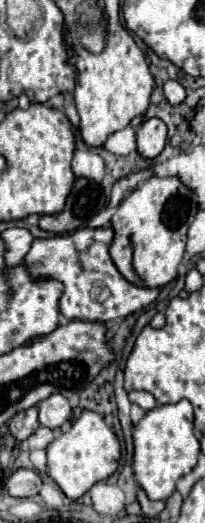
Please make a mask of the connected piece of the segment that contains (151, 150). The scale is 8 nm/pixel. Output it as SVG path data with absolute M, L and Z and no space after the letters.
M150 118L146 120L138 134L136 134L136 142L138 142L138 152L144 156L144 158L156 158L164 144L166 144L166 124L160 120L160 118Z

